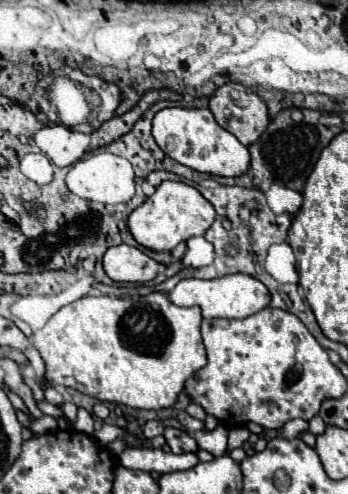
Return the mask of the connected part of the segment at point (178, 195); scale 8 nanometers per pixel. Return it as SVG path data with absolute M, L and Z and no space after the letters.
M161 182L153 196L149 196L129 216L129 230L133 238L151 250L173 250L179 242L187 242L189 236L201 236L215 220L215 208L203 194L185 182Z

